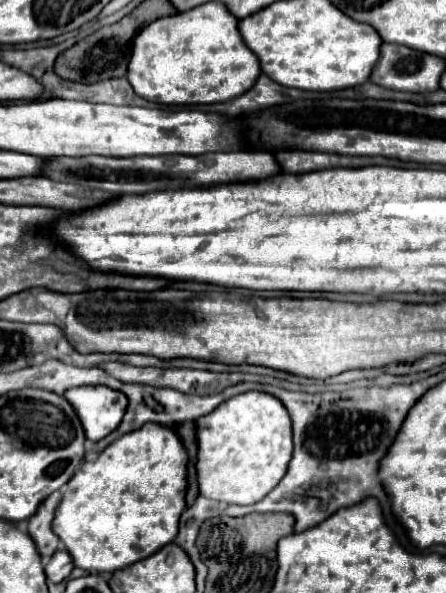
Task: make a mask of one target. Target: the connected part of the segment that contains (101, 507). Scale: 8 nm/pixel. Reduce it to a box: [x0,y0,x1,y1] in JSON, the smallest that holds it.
[54,422,188,574]

